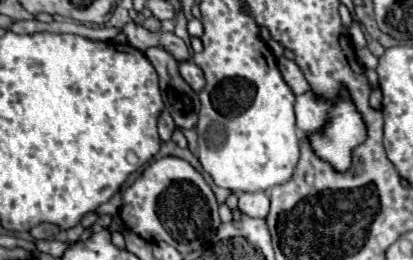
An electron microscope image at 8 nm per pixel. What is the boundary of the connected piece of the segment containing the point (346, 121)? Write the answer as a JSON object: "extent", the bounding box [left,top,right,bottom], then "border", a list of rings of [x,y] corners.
{"extent":[294,88,368,174],"border":[[[340,88],[336,100],[330,102],[324,96],[308,90],[306,94],[296,96],[294,112],[296,112],[296,128],[310,142],[312,152],[320,160],[328,162],[340,174],[350,170],[352,168],[352,152],[354,152],[354,148],[358,148],[368,138],[366,122],[364,122],[362,114],[356,110],[354,102],[350,98],[350,92],[346,88]]]}

